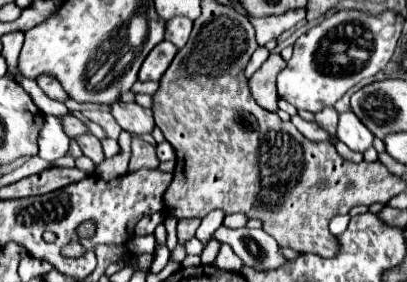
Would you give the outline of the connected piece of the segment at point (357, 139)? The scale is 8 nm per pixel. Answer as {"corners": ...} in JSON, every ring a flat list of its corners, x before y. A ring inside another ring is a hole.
{"corners":[[352,111,340,113,340,123,338,123,336,137,342,143,346,143,352,151,360,151,360,153,370,149,372,141,374,141,374,135,362,125,362,121]]}

